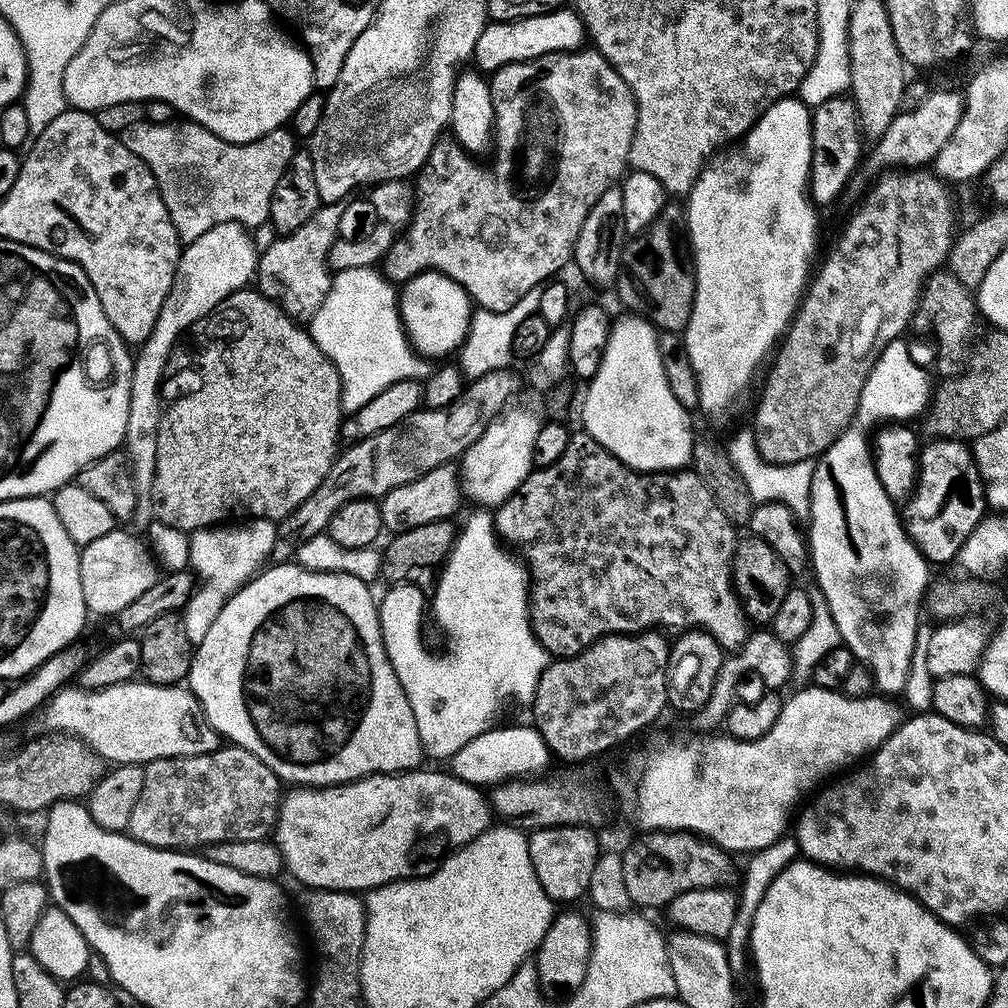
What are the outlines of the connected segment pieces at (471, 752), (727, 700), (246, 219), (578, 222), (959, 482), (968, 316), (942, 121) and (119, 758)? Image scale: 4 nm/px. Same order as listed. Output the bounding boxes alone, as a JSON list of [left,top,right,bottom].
[[451,724,550,786],[694,630,794,730],[118,118,298,244],[382,50,636,311],[902,439,986,565],[911,270,978,378],[866,88,964,170],[42,678,222,766]]

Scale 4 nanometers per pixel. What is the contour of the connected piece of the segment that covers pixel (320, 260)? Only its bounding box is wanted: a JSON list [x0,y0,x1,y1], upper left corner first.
[255,203,344,322]

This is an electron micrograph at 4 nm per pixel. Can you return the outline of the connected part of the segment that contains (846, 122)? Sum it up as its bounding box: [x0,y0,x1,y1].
[808,95,866,210]

